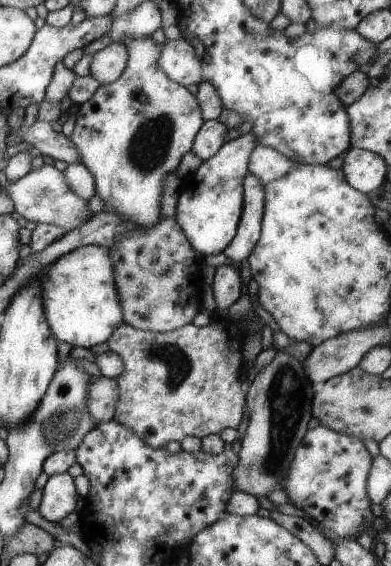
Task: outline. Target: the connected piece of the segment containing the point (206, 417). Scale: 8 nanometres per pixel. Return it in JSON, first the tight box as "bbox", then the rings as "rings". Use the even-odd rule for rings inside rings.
{"bbox":[105,315,253,448],"rings":[[[213,315],[206,326],[198,328],[190,323],[169,332],[137,330],[122,322],[105,341],[108,349],[120,356],[123,365],[121,374],[115,379],[119,398],[113,419],[153,448],[164,448],[168,442],[180,442],[186,435],[203,438],[228,427],[237,429],[242,421],[246,394],[240,381],[244,365],[241,347],[248,331],[253,329],[245,319],[225,321]]]}

